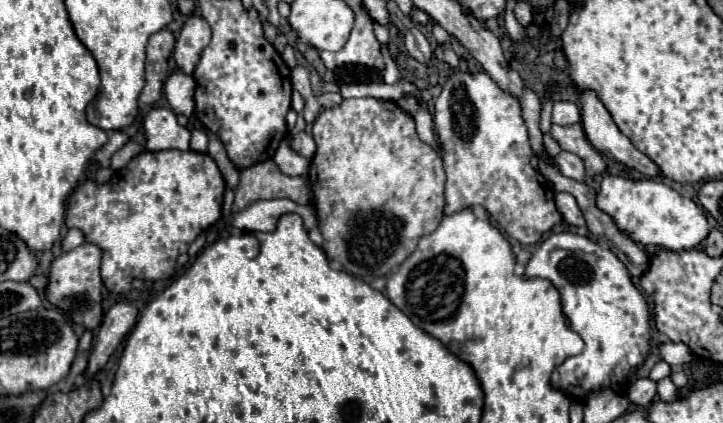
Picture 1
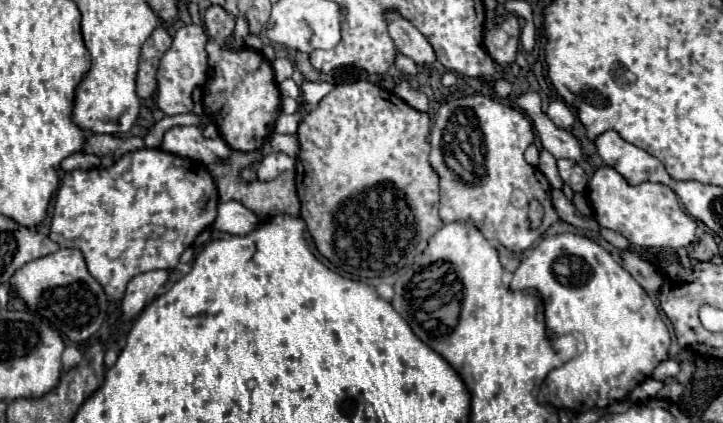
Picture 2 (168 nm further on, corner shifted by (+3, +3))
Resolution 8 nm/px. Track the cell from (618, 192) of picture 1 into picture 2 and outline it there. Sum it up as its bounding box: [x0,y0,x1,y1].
[588,166,696,250]

